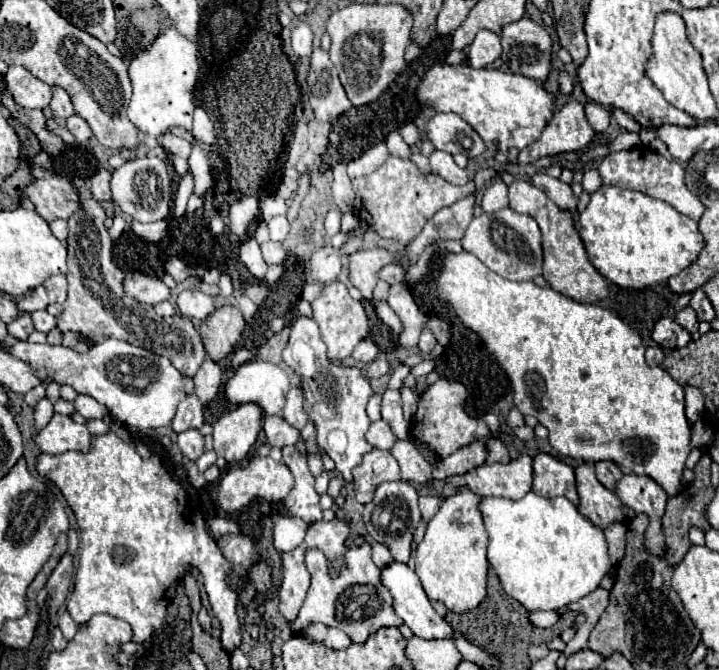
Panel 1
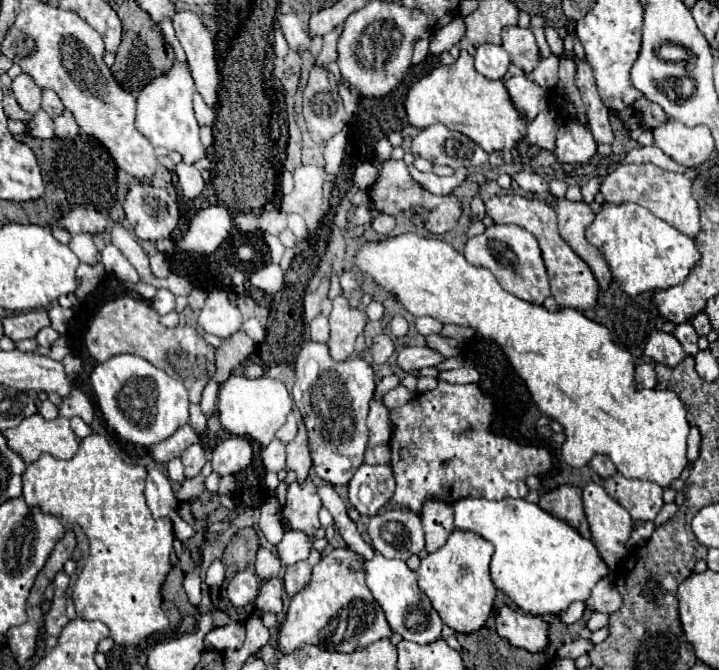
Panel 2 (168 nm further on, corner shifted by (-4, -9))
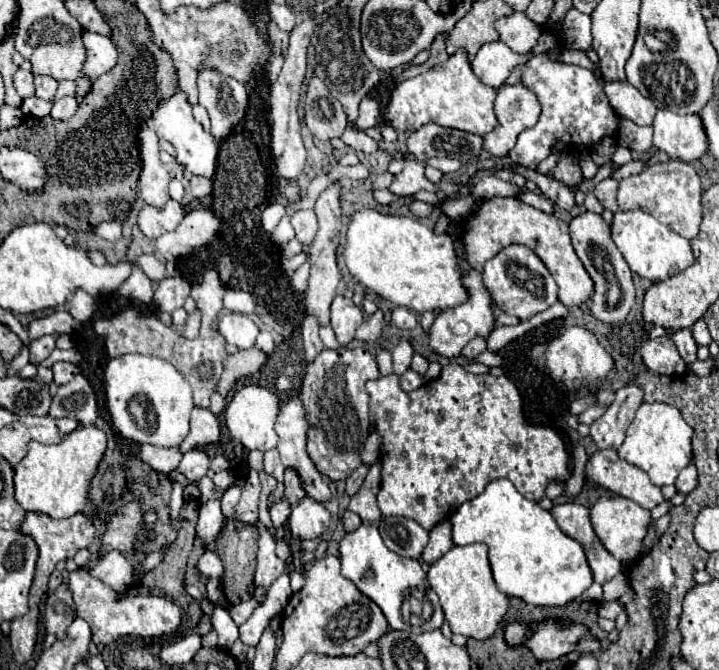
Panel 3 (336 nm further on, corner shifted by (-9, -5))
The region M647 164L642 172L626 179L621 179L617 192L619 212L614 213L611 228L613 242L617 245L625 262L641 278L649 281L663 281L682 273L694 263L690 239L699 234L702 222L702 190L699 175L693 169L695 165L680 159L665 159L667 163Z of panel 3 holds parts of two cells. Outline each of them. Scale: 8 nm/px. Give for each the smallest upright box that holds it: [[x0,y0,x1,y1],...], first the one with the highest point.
[[617,159,702,239],[611,211,694,281]]

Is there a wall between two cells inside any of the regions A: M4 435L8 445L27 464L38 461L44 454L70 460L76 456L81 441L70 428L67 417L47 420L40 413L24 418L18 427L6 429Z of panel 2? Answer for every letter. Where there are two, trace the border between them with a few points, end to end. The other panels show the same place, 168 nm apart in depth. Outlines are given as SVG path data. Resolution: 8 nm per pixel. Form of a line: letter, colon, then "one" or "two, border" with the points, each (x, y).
A: one

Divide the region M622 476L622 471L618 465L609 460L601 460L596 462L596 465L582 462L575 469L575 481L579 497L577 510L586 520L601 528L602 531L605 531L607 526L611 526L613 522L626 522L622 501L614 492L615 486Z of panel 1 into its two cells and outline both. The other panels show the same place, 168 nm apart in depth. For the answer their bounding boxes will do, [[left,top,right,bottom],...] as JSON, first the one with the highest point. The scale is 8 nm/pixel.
[[595,460,623,491],[575,463,626,531]]

